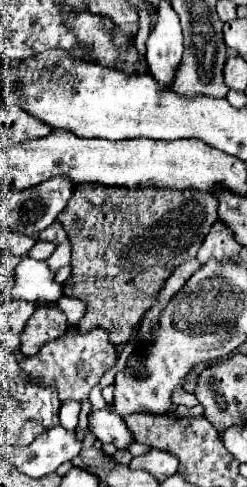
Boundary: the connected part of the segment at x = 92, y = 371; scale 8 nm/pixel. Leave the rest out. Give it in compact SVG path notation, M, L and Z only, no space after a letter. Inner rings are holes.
M92 328L88 332L66 332L60 340L52 340L40 348L36 356L22 360L22 370L38 386L52 386L58 390L60 402L76 400L82 402L88 398L90 390L100 382L102 374L118 362L116 346L108 340L104 328Z

